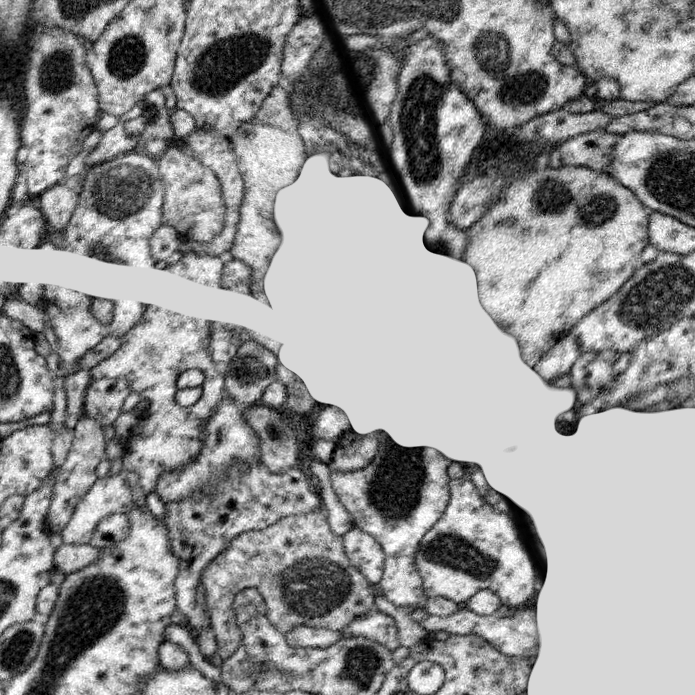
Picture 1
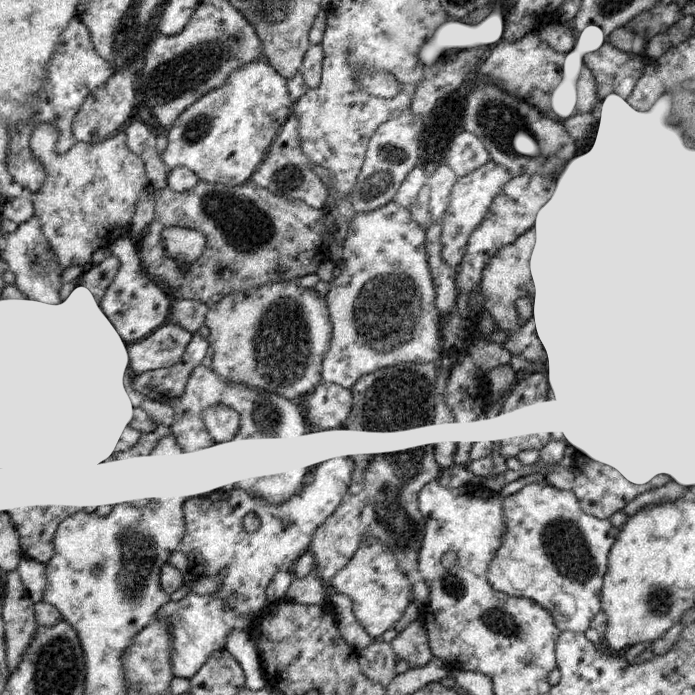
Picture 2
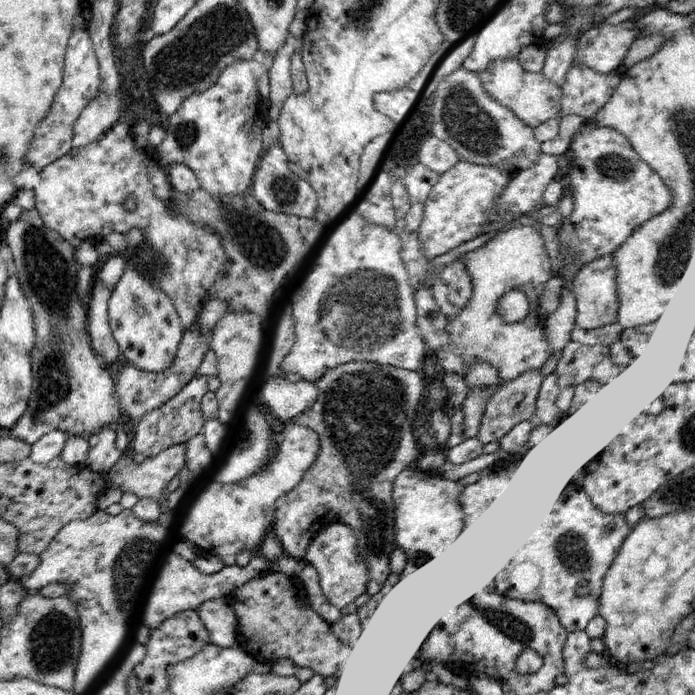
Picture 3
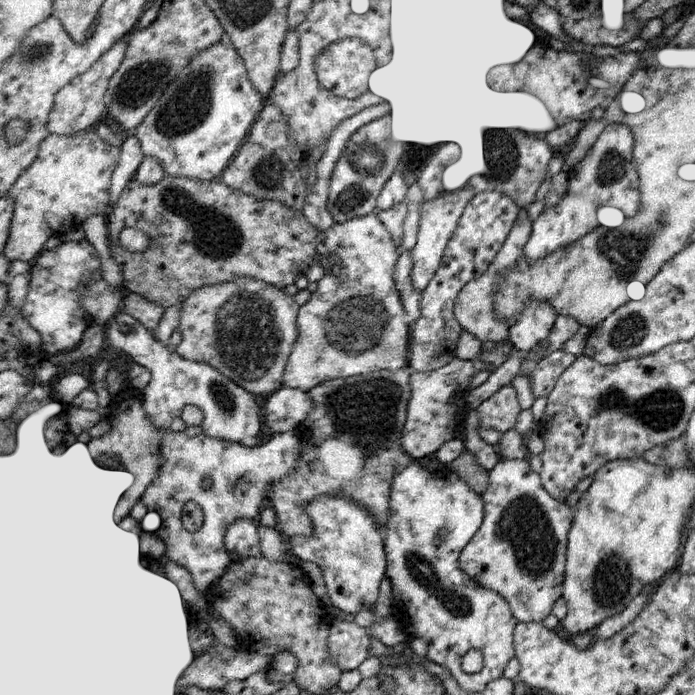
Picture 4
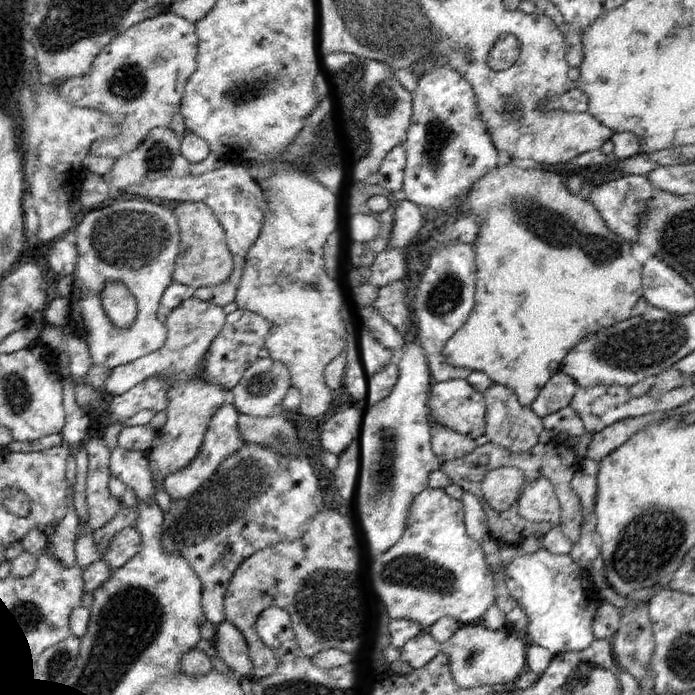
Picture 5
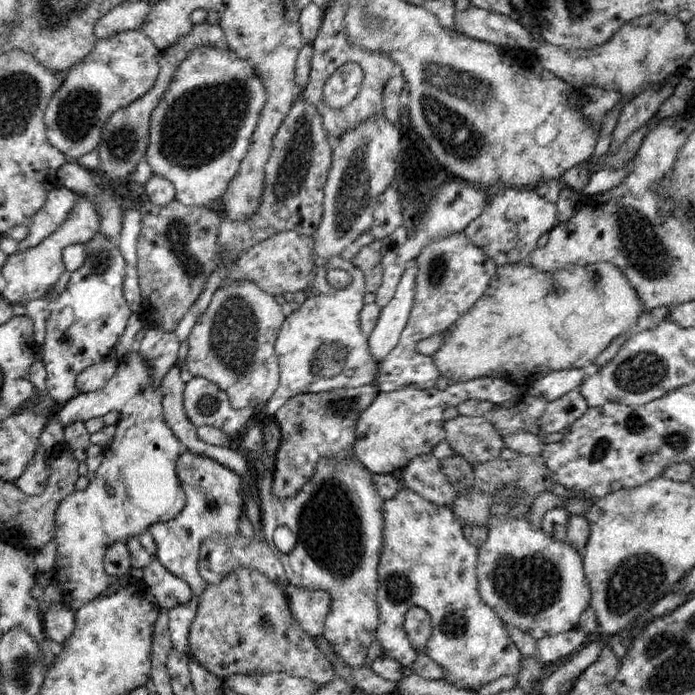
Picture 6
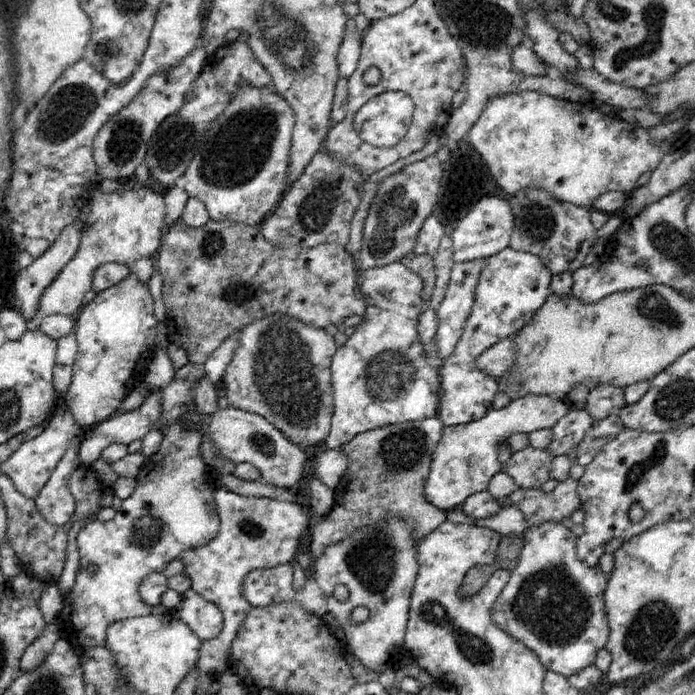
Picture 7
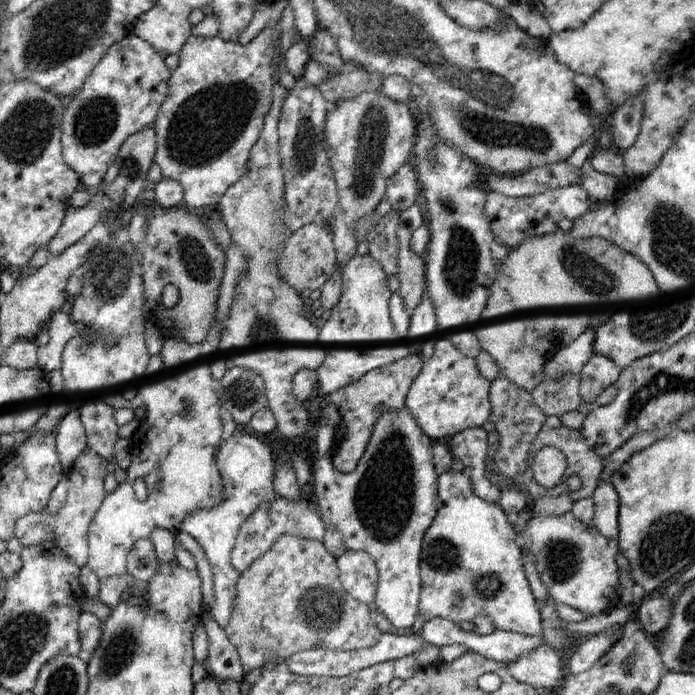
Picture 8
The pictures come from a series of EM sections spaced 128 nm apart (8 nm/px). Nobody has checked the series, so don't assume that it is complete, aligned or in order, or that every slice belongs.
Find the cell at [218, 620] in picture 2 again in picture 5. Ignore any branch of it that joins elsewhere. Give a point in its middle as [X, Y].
[148, 615]

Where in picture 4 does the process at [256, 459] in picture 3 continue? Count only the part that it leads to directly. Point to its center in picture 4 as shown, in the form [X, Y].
[230, 413]

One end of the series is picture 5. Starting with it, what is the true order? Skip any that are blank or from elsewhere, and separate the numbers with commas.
5, 1, 8, 6, 7, 4, 2, 3

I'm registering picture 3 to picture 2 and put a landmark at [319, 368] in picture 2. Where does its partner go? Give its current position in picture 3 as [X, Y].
[280, 361]

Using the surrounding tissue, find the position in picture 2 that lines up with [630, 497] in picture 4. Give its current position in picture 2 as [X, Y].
[673, 524]

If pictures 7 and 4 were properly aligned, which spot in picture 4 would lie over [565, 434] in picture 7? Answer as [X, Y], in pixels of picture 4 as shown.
[528, 376]

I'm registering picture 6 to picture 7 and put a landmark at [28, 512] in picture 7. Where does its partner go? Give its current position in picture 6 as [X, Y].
[3, 484]

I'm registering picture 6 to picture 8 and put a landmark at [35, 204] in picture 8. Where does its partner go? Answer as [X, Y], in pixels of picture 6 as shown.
[24, 180]

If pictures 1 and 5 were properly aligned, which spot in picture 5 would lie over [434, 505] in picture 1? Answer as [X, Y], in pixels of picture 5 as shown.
[411, 514]

